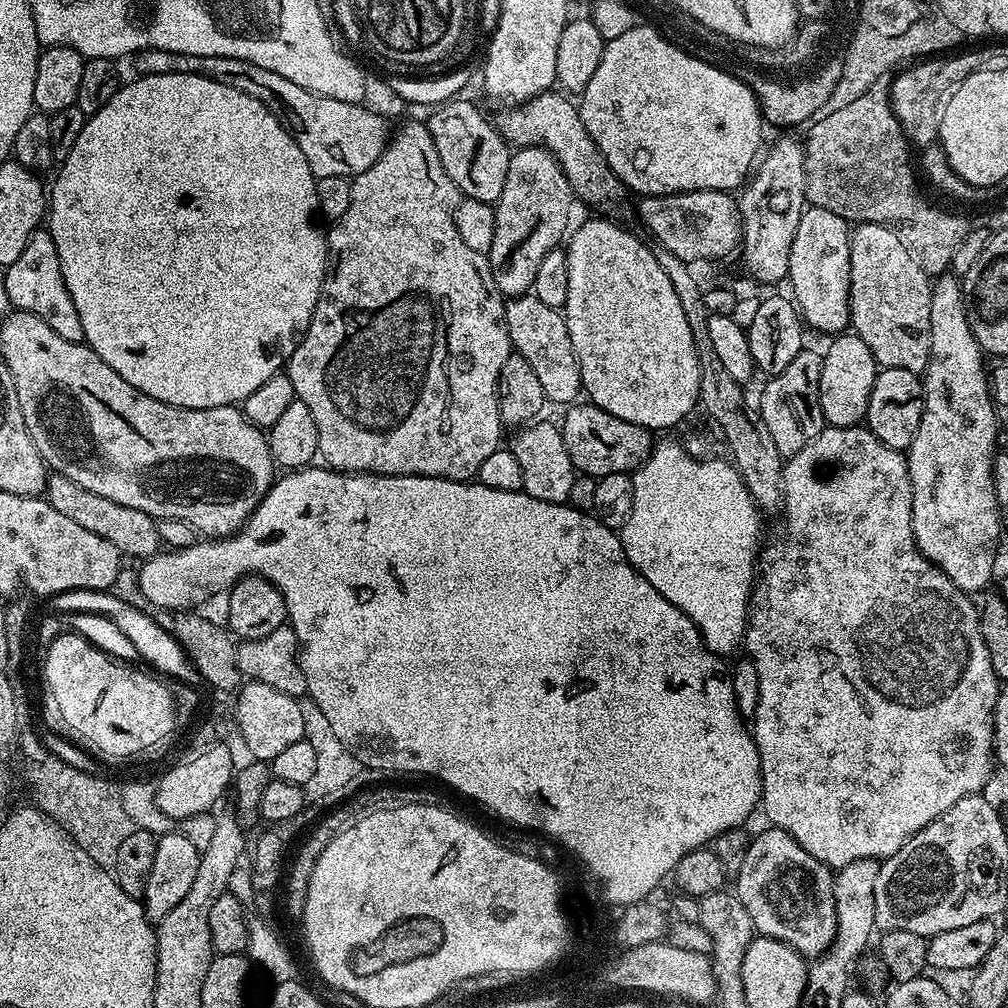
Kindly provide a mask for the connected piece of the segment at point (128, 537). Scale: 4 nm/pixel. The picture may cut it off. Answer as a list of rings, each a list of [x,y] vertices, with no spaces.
[[[59,474],[49,475],[46,499],[50,502],[50,506],[54,506],[54,510],[78,522],[78,526],[98,534],[98,538],[106,538],[106,542],[110,542],[118,549],[121,557],[147,558],[161,551],[156,520],[142,510],[134,510],[134,506],[122,506],[122,502],[110,502],[110,498],[102,498],[102,494],[94,494],[94,490],[86,490],[78,486],[78,482],[70,482],[70,478]]]

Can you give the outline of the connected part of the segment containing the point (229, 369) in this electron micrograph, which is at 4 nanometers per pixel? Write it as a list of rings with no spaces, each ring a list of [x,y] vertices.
[[[175,72],[175,73],[174,73],[174,74],[154,74],[154,75],[153,75],[153,76],[146,76],[146,75],[143,75],[143,74],[140,74],[140,75],[137,75],[137,77],[138,77],[138,78],[137,78],[137,80],[132,80],[132,81],[130,81],[130,82],[129,82],[129,84],[128,84],[128,81],[127,81],[127,83],[125,83],[125,84],[124,84],[124,85],[123,85],[123,86],[122,86],[122,87],[120,87],[120,89],[119,89],[119,90],[118,90],[118,94],[114,94],[114,98],[110,98],[110,102],[106,102],[106,106],[102,106],[102,110],[98,110],[98,111],[97,111],[97,112],[96,112],[96,113],[94,113],[94,115],[93,115],[93,116],[89,116],[89,117],[87,117],[87,119],[85,119],[85,121],[84,121],[84,125],[83,125],[83,126],[82,126],[82,134],[78,134],[78,142],[74,142],[74,150],[70,150],[70,154],[66,154],[66,158],[65,158],[65,159],[64,159],[64,160],[63,160],[63,161],[62,161],[62,163],[61,163],[61,164],[60,164],[60,165],[59,165],[59,168],[60,168],[60,173],[58,173],[58,174],[57,174],[57,176],[56,176],[56,181],[54,181],[54,182],[53,182],[53,184],[50,184],[50,207],[49,207],[49,208],[48,208],[48,209],[47,209],[47,212],[46,212],[46,228],[47,228],[47,231],[49,231],[49,232],[51,232],[51,234],[52,234],[52,237],[53,237],[53,238],[54,238],[54,246],[55,246],[55,247],[56,247],[56,249],[57,249],[57,250],[58,250],[58,258],[59,258],[59,259],[60,259],[60,265],[61,265],[61,266],[62,266],[62,274],[63,274],[63,275],[64,275],[64,281],[65,281],[65,282],[66,282],[66,290],[70,290],[70,298],[74,298],[74,310],[78,310],[78,318],[82,318],[82,330],[83,330],[83,331],[84,331],[84,343],[85,343],[85,344],[87,344],[87,345],[88,345],[88,347],[90,347],[90,348],[93,348],[93,349],[94,349],[94,351],[96,351],[96,353],[98,353],[98,354],[99,354],[99,355],[100,355],[100,357],[101,357],[101,358],[102,358],[102,362],[106,362],[106,366],[110,366],[110,370],[114,370],[114,371],[115,371],[115,372],[117,372],[117,373],[118,373],[118,374],[122,374],[122,378],[126,378],[126,382],[130,382],[130,386],[134,386],[134,387],[135,387],[135,388],[137,388],[137,390],[138,390],[138,391],[139,391],[139,392],[141,392],[141,393],[142,393],[142,394],[150,394],[150,398],[158,398],[158,402],[166,402],[166,403],[167,403],[167,404],[169,404],[169,405],[170,405],[170,406],[178,406],[178,407],[179,407],[179,408],[217,408],[217,407],[218,407],[218,406],[240,406],[240,405],[243,405],[243,403],[244,403],[244,400],[245,400],[245,399],[246,399],[246,398],[250,398],[250,394],[254,394],[254,390],[258,390],[258,386],[262,386],[262,382],[266,382],[266,378],[270,378],[270,377],[271,377],[271,376],[272,376],[272,375],[274,375],[274,373],[276,373],[276,372],[278,372],[278,371],[281,371],[281,369],[283,369],[283,368],[284,368],[284,367],[285,367],[285,365],[287,365],[287,363],[288,363],[288,360],[289,360],[289,359],[290,359],[290,358],[291,358],[291,356],[292,356],[292,355],[293,355],[293,354],[294,354],[294,350],[295,350],[295,349],[296,349],[296,343],[297,343],[297,342],[299,342],[299,341],[300,341],[300,339],[301,339],[301,338],[302,338],[302,337],[304,337],[304,331],[306,331],[306,330],[307,330],[307,328],[308,328],[308,327],[309,327],[309,326],[310,326],[310,318],[311,318],[311,317],[312,317],[312,315],[313,315],[313,314],[314,314],[314,306],[315,306],[315,305],[316,305],[316,303],[317,303],[317,302],[318,302],[318,298],[319,298],[319,297],[320,297],[320,291],[321,291],[321,290],[322,290],[322,286],[323,286],[323,285],[324,285],[324,274],[325,274],[325,272],[327,272],[327,271],[328,271],[328,238],[327,238],[327,235],[326,235],[326,232],[325,232],[325,229],[324,229],[324,228],[323,228],[323,227],[322,227],[322,228],[321,228],[321,229],[320,229],[320,228],[319,228],[319,226],[318,226],[318,225],[316,225],[316,220],[317,220],[317,221],[318,221],[318,194],[317,194],[317,193],[316,193],[316,182],[317,182],[317,179],[318,179],[318,177],[317,177],[317,176],[315,176],[315,174],[314,174],[314,173],[313,173],[313,172],[312,172],[312,171],[311,171],[311,170],[310,170],[310,162],[306,162],[306,154],[302,154],[302,150],[298,150],[298,142],[294,142],[294,138],[293,138],[293,137],[292,137],[292,135],[291,135],[291,134],[290,134],[290,133],[288,133],[288,131],[287,131],[287,130],[286,130],[286,129],[285,129],[285,128],[283,128],[283,126],[282,126],[282,125],[280,125],[280,120],[279,120],[279,118],[277,118],[277,116],[276,116],[276,115],[274,115],[274,113],[272,113],[272,111],[270,111],[270,109],[268,109],[268,108],[267,108],[267,107],[266,107],[266,105],[264,105],[264,103],[263,103],[263,102],[262,102],[262,101],[260,101],[260,100],[259,100],[259,99],[258,99],[258,98],[254,98],[254,97],[253,97],[253,96],[251,96],[251,95],[250,95],[250,94],[242,94],[242,90],[238,90],[238,89],[237,89],[237,88],[235,88],[235,87],[234,87],[234,86],[222,86],[222,82],[214,82],[214,81],[213,81],[213,80],[211,80],[211,79],[210,79],[210,78],[206,78],[206,77],[205,77],[205,76],[199,76],[199,75],[198,75],[198,74],[194,74],[194,73],[193,73],[193,72]]]

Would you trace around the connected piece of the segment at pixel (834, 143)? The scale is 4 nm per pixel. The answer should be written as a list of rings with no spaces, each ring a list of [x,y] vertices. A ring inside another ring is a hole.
[[[889,77],[878,78],[866,94],[827,118],[816,120],[808,130],[808,137],[802,140],[805,201],[853,225],[884,224],[910,250],[910,258],[922,266],[928,277],[945,275],[951,269],[954,250],[962,246],[974,224],[964,216],[935,208],[916,189],[916,176],[908,165],[910,141],[892,109]]]

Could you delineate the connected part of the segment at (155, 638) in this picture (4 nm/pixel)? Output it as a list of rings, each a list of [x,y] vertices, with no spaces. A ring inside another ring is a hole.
[[[70,590],[69,592],[59,592],[58,595],[51,597],[50,604],[53,604],[57,613],[88,613],[90,615],[104,616],[108,620],[112,620],[118,626],[118,630],[122,630],[122,634],[126,634],[126,638],[130,638],[130,642],[134,642],[134,650],[137,657],[148,664],[153,664],[157,668],[157,673],[163,674],[168,678],[185,680],[193,686],[201,683],[200,671],[192,665],[192,661],[184,655],[176,637],[172,635],[167,627],[164,628],[160,624],[155,624],[150,617],[144,612],[139,612],[132,604],[127,604],[124,600],[119,600],[116,596],[111,596],[111,591],[91,592],[90,590]]]

